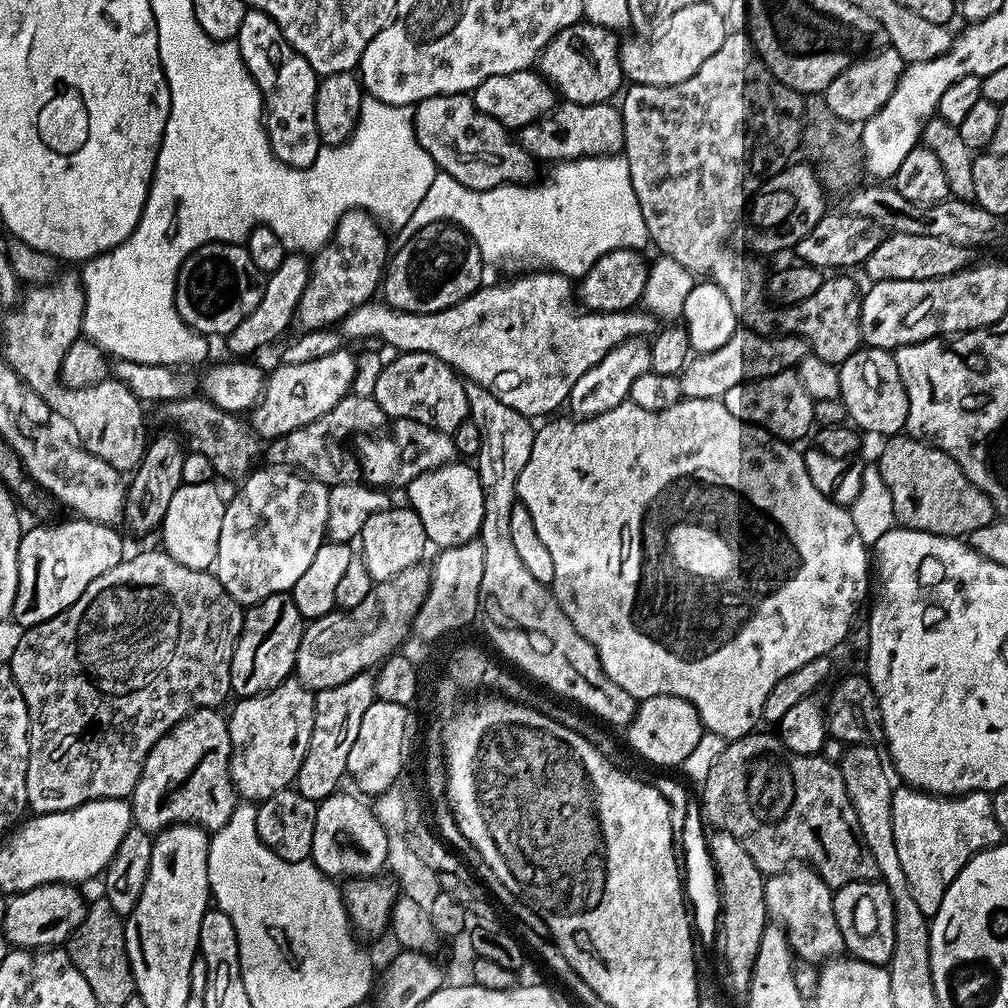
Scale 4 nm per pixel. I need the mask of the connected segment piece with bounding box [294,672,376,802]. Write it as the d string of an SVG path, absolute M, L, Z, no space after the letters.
M368 672L358 674L338 686L315 693L314 734L310 734L310 746L306 758L294 781L296 791L317 802L326 799L341 787L340 779L346 776L346 757L354 747L362 717L376 700L376 682Z

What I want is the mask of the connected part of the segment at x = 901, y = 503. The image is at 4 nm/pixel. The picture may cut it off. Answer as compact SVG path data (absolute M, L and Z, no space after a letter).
M897 434L883 441L878 467L886 490L890 490L890 502L894 502L896 524L939 536L967 537L974 530L997 519L992 499L954 462L941 448L915 440L907 434Z

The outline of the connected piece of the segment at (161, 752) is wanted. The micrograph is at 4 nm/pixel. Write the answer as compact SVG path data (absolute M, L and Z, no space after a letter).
M199 708L185 720L179 720L170 731L150 750L146 762L142 766L142 774L134 786L130 797L132 805L132 822L143 832L155 834L172 824L197 824L209 833L226 826L230 814L234 814L238 797L236 788L230 778L230 734L228 721L219 716L216 708Z

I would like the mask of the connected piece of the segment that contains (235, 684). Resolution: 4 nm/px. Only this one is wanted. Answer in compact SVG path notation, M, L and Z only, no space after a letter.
M289 593L274 594L251 605L244 613L242 634L230 662L232 692L240 698L257 696L289 679L296 666L298 646L302 642L305 627L304 616L298 614L298 606L294 606Z

